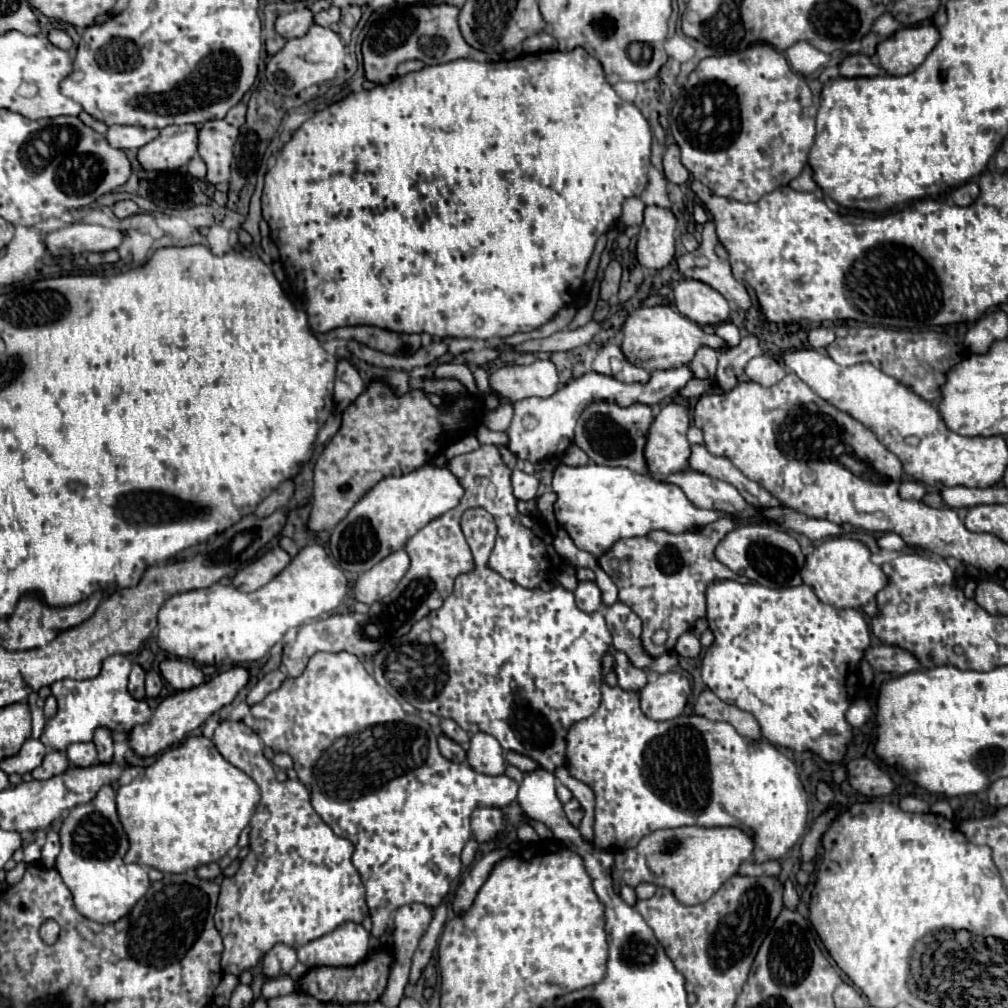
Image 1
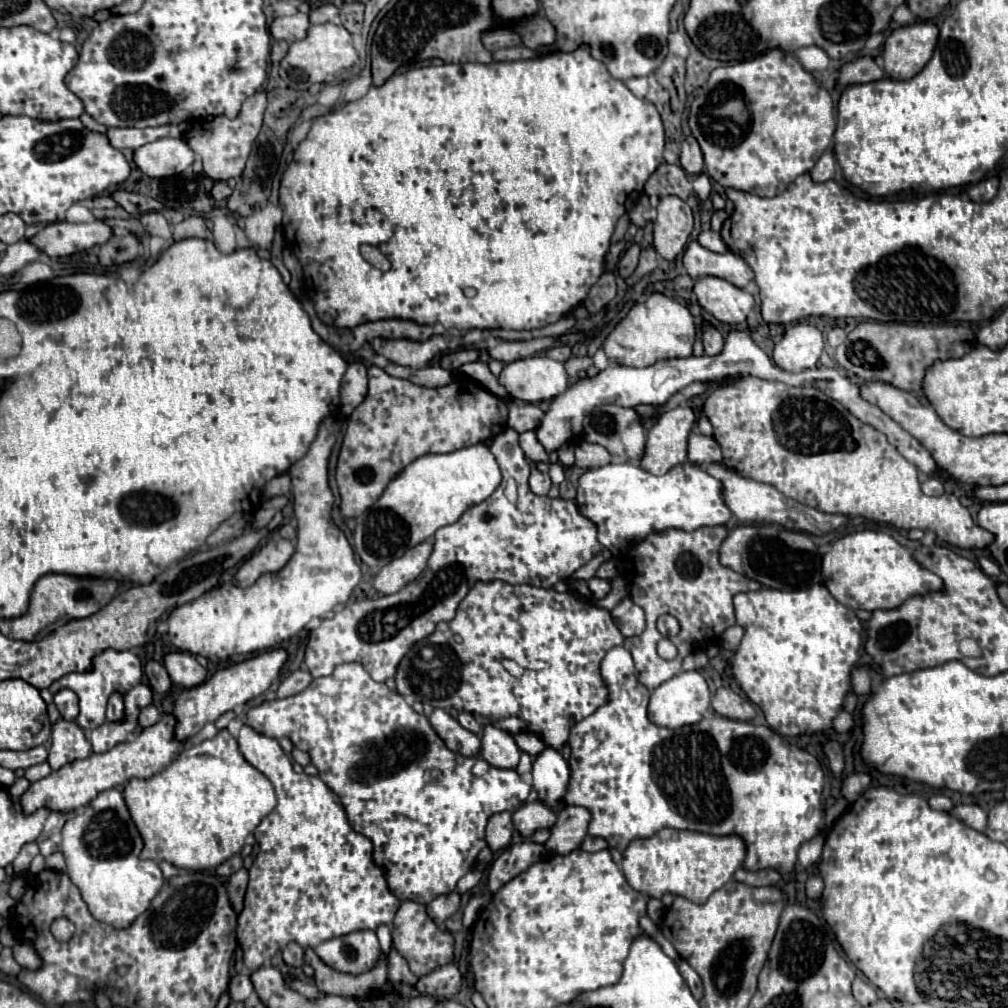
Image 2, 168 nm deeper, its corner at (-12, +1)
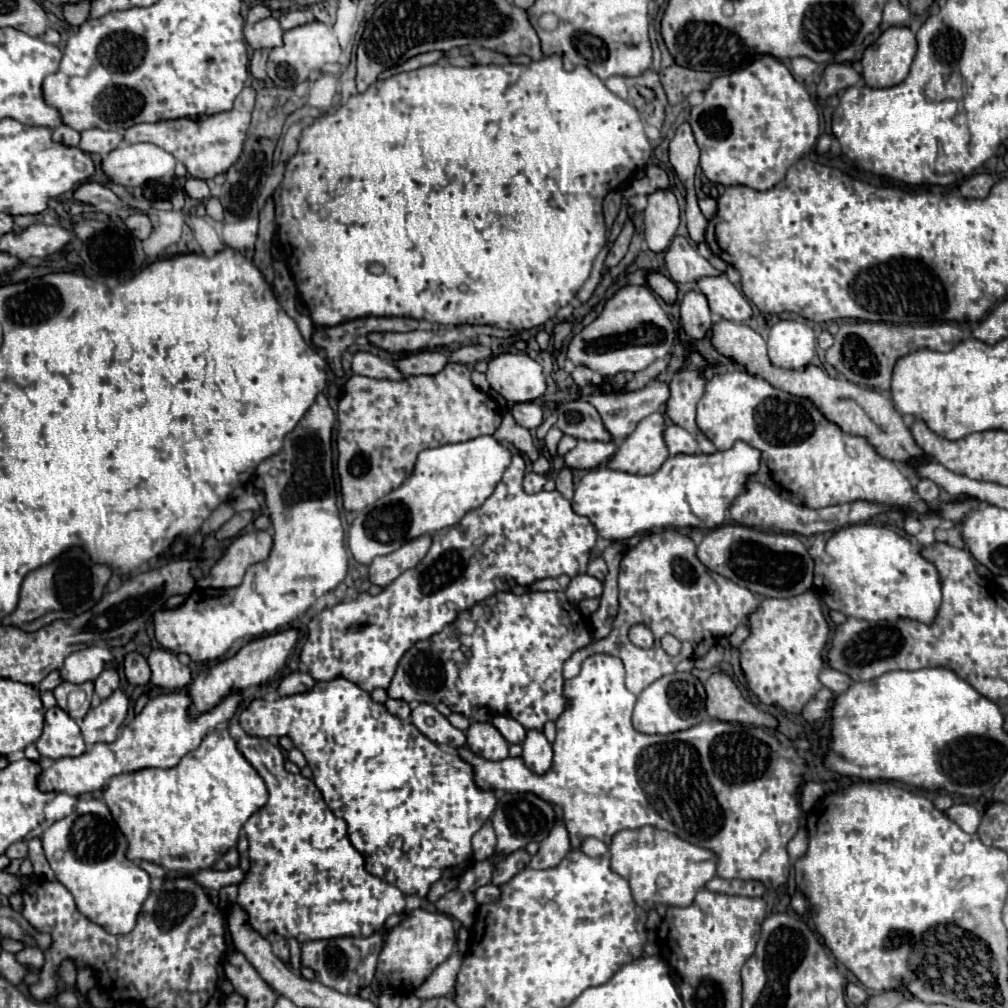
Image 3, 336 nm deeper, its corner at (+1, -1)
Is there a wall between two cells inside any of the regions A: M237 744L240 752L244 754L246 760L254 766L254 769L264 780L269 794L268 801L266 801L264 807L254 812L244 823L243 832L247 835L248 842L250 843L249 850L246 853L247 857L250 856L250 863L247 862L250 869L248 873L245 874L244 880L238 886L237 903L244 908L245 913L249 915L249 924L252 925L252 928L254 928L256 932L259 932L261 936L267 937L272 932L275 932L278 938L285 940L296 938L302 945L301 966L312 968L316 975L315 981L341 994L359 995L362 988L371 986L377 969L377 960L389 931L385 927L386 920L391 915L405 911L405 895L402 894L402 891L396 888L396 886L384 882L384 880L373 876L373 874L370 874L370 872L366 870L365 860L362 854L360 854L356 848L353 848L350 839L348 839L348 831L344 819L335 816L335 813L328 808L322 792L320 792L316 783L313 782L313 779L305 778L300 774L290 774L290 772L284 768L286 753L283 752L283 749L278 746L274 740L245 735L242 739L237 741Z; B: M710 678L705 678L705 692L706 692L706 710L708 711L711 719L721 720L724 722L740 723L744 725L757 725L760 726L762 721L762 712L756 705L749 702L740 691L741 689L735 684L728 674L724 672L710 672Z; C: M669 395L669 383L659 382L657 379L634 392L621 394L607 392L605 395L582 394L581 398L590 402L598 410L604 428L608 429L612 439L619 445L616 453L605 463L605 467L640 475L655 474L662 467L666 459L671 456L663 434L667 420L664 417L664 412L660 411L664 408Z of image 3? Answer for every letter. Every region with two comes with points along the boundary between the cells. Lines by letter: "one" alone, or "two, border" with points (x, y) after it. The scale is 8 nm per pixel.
A: two, border (384, 927), (382, 926), (366, 936), (336, 936), (311, 939), (301, 944)
B: one
C: two, border (659, 411), (657, 410), (646, 415), (618, 444)

